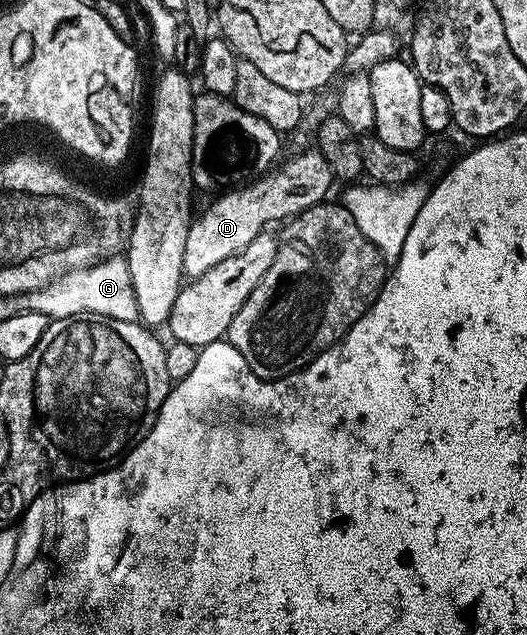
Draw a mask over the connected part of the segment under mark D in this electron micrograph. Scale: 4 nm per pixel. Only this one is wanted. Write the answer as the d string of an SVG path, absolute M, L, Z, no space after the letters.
M311 149L291 158L283 168L275 173L270 172L256 178L254 181L244 184L241 190L229 191L217 198L205 211L201 218L194 220L187 231L187 247L183 251L184 276L192 279L211 271L215 263L223 263L231 255L243 251L255 239L255 235L266 232L268 221L281 221L291 219L304 210L315 205L322 204L328 197L327 193L335 183L335 176L332 173L327 159L323 157L318 149Z

